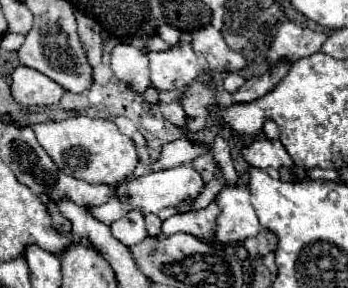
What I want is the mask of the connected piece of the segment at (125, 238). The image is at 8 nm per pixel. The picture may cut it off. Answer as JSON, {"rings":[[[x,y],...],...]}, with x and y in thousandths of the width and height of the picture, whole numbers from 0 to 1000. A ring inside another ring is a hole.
{"rings":[[[374,733],[322,781],[322,816],[356,844],[362,858],[376,858],[411,837],[425,819],[425,802],[414,788],[414,753],[397,733]]]}

